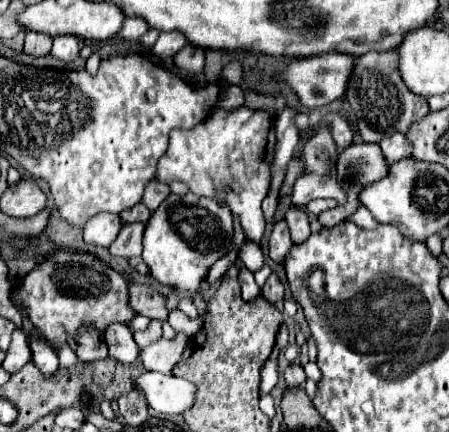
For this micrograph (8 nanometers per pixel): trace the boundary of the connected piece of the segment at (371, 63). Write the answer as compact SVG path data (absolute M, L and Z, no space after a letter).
M397 50L369 52L365 56L359 56L345 98L357 116L359 134L365 142L381 142L383 136L391 136L391 132L395 130L405 134L417 120L425 118L429 112L427 100L413 94L401 80Z

